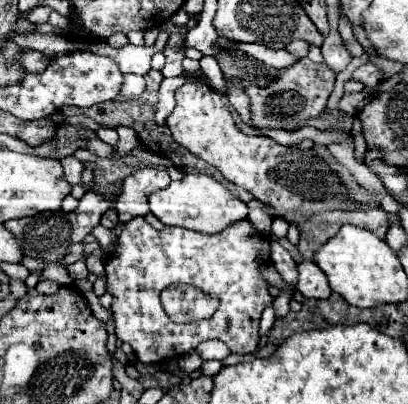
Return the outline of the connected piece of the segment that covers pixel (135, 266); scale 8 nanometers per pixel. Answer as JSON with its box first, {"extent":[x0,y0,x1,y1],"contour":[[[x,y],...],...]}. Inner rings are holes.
{"extent":[105,216,273,364],"contour":[[[135,216],[131,222],[125,224],[123,232],[119,234],[117,250],[111,254],[105,272],[107,272],[107,290],[113,294],[111,312],[115,316],[115,334],[121,342],[129,342],[135,356],[147,364],[161,364],[163,360],[177,358],[181,354],[193,352],[199,342],[217,338],[225,342],[231,352],[247,354],[255,352],[259,344],[259,318],[263,308],[273,302],[267,288],[269,284],[259,276],[259,268],[265,264],[265,254],[269,254],[269,238],[259,234],[249,220],[239,220],[221,230],[219,234],[199,234],[195,230],[167,226],[163,230],[155,230],[143,216]],[[171,284],[191,284],[203,290],[207,296],[217,298],[219,306],[211,318],[199,322],[185,322],[175,324],[165,314],[161,306],[161,292]]]}

